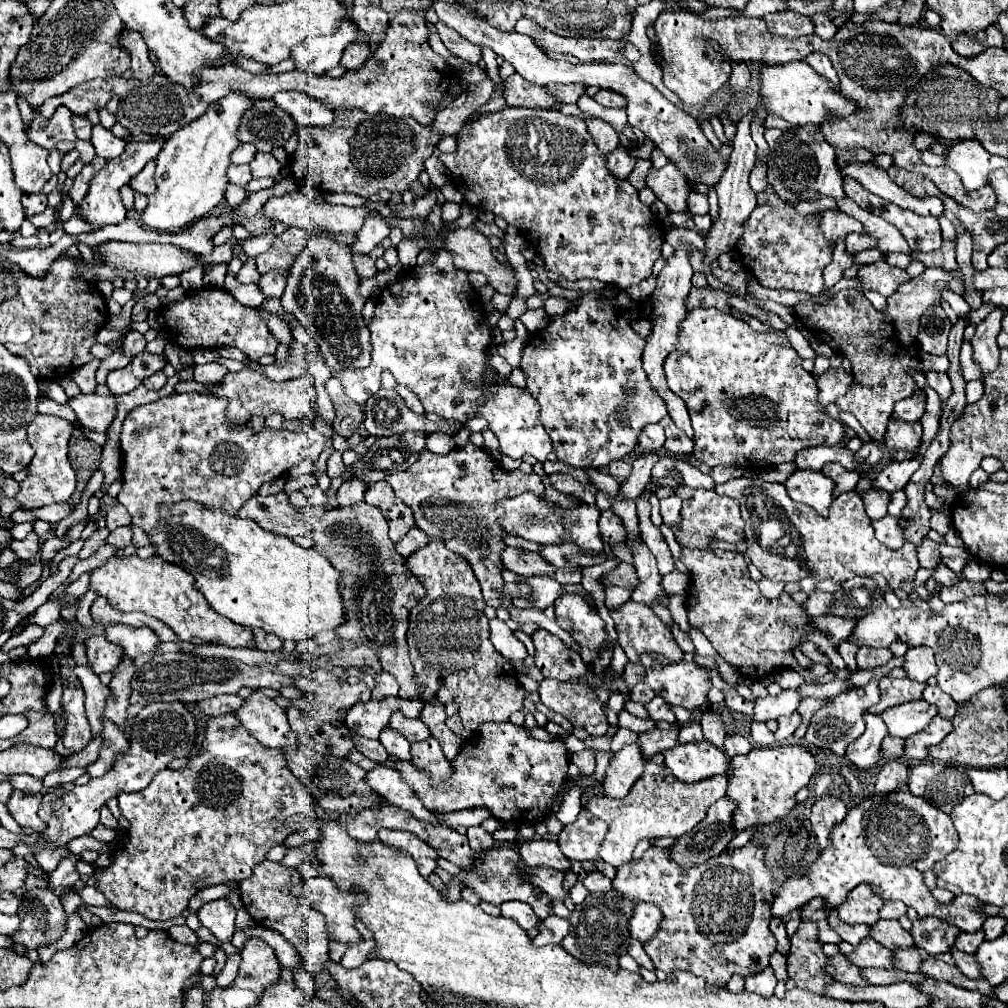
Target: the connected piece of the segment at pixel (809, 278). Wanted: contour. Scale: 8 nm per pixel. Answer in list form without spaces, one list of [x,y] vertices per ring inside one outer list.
[[[772,186],[764,190],[768,202],[756,206],[744,222],[744,234],[736,244],[740,262],[752,270],[756,280],[766,288],[788,288],[818,296],[822,292],[822,270],[832,262],[832,244],[828,244],[818,228],[816,216],[798,214],[790,204],[780,200]]]

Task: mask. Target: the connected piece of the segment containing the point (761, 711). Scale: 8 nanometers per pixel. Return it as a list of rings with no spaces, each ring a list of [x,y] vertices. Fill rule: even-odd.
[[[782,690],[780,696],[766,696],[756,698],[752,720],[766,722],[776,720],[778,716],[790,716],[800,704],[800,696],[796,690]]]

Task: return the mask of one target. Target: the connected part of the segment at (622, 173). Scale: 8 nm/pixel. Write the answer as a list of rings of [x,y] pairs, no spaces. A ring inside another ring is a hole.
[[[620,146],[608,154],[608,170],[612,170],[612,174],[616,174],[616,178],[628,180],[630,172],[634,170],[634,164],[636,164],[636,160],[628,154],[628,150],[624,146]]]

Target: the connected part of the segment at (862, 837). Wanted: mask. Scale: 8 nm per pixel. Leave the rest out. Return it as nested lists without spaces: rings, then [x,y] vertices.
[[[908,788],[892,794],[874,794],[854,806],[832,830],[832,848],[822,852],[804,876],[792,876],[778,888],[772,902],[772,914],[784,918],[816,896],[824,898],[828,906],[840,906],[854,886],[866,882],[872,886],[874,894],[884,900],[904,902],[914,908],[920,918],[936,916],[958,926],[962,932],[976,932],[986,920],[984,914],[980,914],[982,902],[975,896],[963,894],[948,904],[940,904],[932,898],[922,878],[936,860],[956,848],[956,842],[958,838],[950,816],[924,802],[924,798],[912,796]]]

